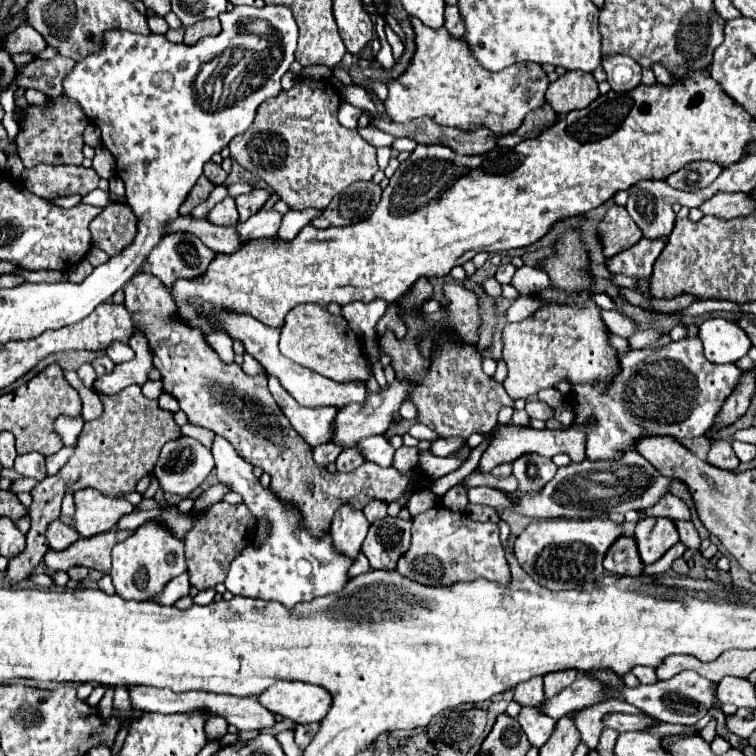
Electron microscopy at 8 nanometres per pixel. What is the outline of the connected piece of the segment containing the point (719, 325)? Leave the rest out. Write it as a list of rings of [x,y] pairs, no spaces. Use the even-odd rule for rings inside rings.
[[[711,317],[701,323],[699,339],[703,341],[705,357],[711,363],[735,363],[745,357],[751,341],[735,321]]]

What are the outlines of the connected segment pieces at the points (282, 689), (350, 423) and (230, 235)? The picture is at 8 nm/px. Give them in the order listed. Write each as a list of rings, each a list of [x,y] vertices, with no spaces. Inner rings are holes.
[[[279,681],[259,695],[259,703],[295,723],[319,723],[331,709],[331,693],[303,681]]]
[[[395,381],[393,385],[383,387],[379,395],[369,393],[365,405],[357,405],[357,403],[345,405],[343,409],[339,409],[335,421],[331,423],[331,431],[333,431],[331,443],[337,443],[339,447],[349,449],[349,447],[355,447],[363,437],[385,433],[389,429],[389,423],[393,421],[393,413],[399,411],[401,401],[405,401],[405,399],[407,399],[407,385],[401,381]]]
[[[177,217],[177,221],[173,221],[167,227],[167,233],[195,233],[209,249],[213,249],[215,253],[233,253],[239,249],[239,245],[243,243],[237,233],[235,227],[219,227],[209,223],[207,219],[193,219],[193,217]]]

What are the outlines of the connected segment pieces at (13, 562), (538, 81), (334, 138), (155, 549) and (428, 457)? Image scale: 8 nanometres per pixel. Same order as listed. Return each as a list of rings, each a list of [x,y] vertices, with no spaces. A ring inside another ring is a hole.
[[[131,385],[115,395],[99,395],[99,399],[103,403],[103,413],[99,419],[85,423],[71,459],[59,469],[59,473],[55,473],[53,477],[45,477],[31,491],[33,495],[33,505],[29,507],[31,529],[27,533],[25,549],[15,559],[9,559],[5,575],[11,581],[29,579],[33,569],[41,563],[43,555],[49,549],[49,543],[45,539],[45,527],[59,517],[65,493],[75,493],[85,487],[97,487],[109,495],[131,493],[135,491],[137,481],[143,475],[153,473],[155,461],[159,459],[159,449],[165,443],[181,437],[181,429],[175,423],[173,413],[161,409],[157,401],[147,399],[141,393],[139,385]]]
[[[409,17],[409,21],[411,21],[411,27],[415,31],[415,53],[411,57],[409,67],[399,77],[387,81],[389,95],[383,101],[387,115],[395,123],[407,123],[407,121],[417,119],[417,117],[431,117],[441,125],[451,125],[451,127],[459,127],[459,129],[485,125],[493,133],[499,135],[499,133],[511,133],[513,129],[517,129],[521,125],[523,117],[529,111],[533,111],[533,109],[537,109],[539,105],[545,103],[543,95],[549,87],[549,79],[547,79],[547,73],[541,69],[541,65],[537,65],[537,63],[515,63],[509,69],[493,73],[493,71],[483,69],[471,57],[467,43],[463,39],[453,39],[447,33],[445,27],[431,29],[415,17]]]
[[[299,77],[289,91],[281,91],[277,97],[259,105],[255,121],[247,133],[231,139],[231,159],[243,169],[259,175],[291,209],[325,209],[331,199],[355,181],[371,181],[379,171],[377,149],[367,143],[357,129],[345,129],[337,121],[337,109],[341,103],[341,91],[329,81],[313,81]]]
[[[147,519],[137,531],[127,537],[125,541],[117,543],[113,547],[113,567],[111,577],[117,595],[123,599],[135,599],[135,601],[147,601],[161,593],[163,585],[171,581],[173,577],[187,571],[185,555],[183,555],[183,541],[175,539],[171,531],[161,525],[157,519]]]
[[[469,445],[461,447],[457,453],[453,453],[449,457],[437,457],[429,449],[425,449],[425,451],[419,453],[419,465],[429,479],[439,479],[439,477],[443,477],[451,471],[457,471],[465,463],[469,453],[471,453]]]

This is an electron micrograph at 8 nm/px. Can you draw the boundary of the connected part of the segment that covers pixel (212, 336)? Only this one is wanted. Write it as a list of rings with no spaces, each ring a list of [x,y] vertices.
[[[211,331],[211,333],[207,333],[207,341],[217,351],[217,355],[221,357],[221,361],[233,363],[233,357],[235,357],[235,353],[233,353],[233,341],[231,341],[231,337],[227,337],[227,333],[223,333],[223,331]]]

